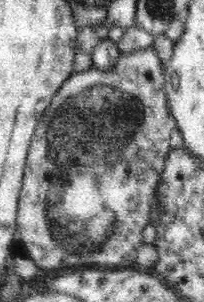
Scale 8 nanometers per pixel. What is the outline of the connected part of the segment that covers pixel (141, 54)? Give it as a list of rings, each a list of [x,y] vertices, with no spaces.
[[[153,46],[141,49],[131,54],[121,53],[112,69],[99,70],[92,65],[88,70],[74,72],[65,81],[52,98],[49,106],[41,115],[35,127],[26,158],[22,187],[18,198],[17,238],[25,252],[35,261],[37,267],[49,272],[66,271],[67,269],[99,266],[109,269],[113,266],[127,267],[137,258],[137,250],[143,244],[143,229],[151,222],[151,202],[155,194],[161,173],[163,172],[166,156],[171,150],[169,136],[177,128],[177,121],[173,117],[167,97],[164,93],[164,66]]]

